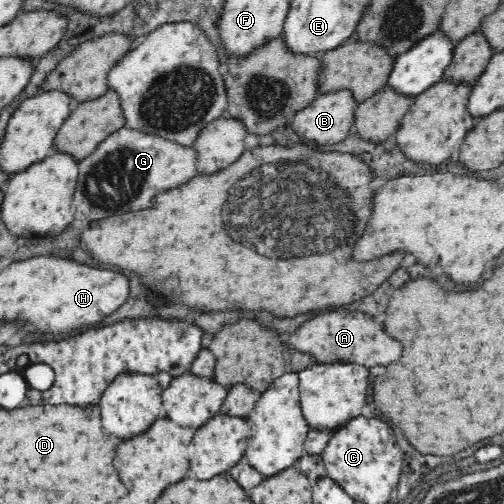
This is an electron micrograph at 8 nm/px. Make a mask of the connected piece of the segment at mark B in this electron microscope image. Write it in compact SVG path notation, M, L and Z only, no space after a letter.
M348 90L319 93L307 108L296 112L288 125L302 139L318 144L342 142L354 128L358 106Z

